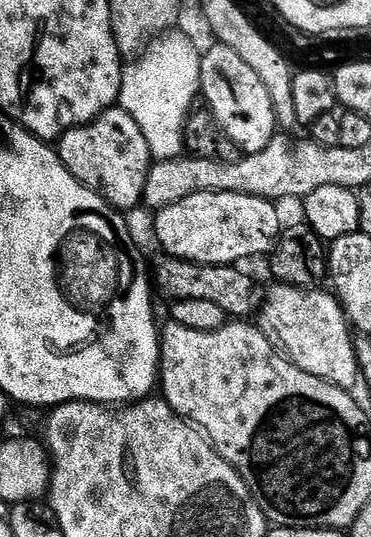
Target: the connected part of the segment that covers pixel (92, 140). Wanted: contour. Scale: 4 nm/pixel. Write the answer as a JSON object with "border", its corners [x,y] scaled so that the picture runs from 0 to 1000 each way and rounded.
{"border":[[[329,199],[307,210],[283,214],[256,240],[235,240],[226,233],[181,242],[154,270],[159,298],[170,309],[189,318],[210,337],[221,337],[237,352],[256,352],[272,359],[323,393],[345,393],[385,367],[388,356],[402,345],[402,324],[412,305],[412,287],[380,236],[361,225],[358,214],[348,212]]]}

